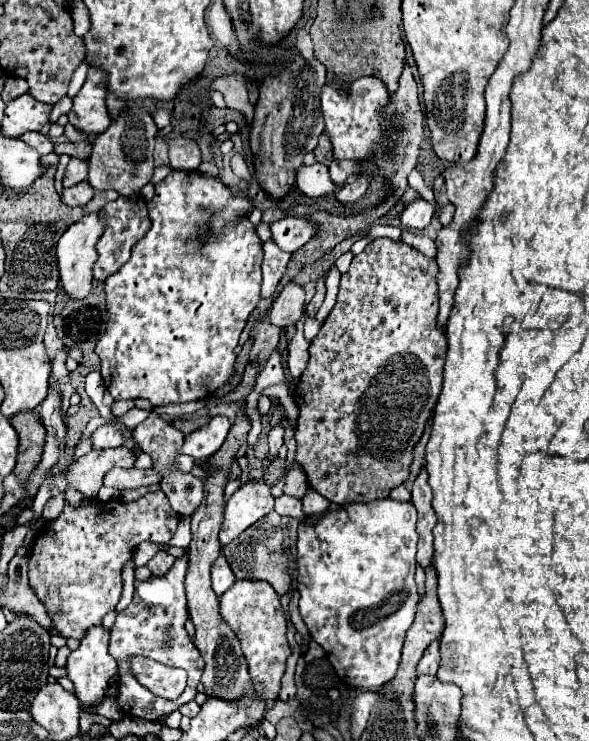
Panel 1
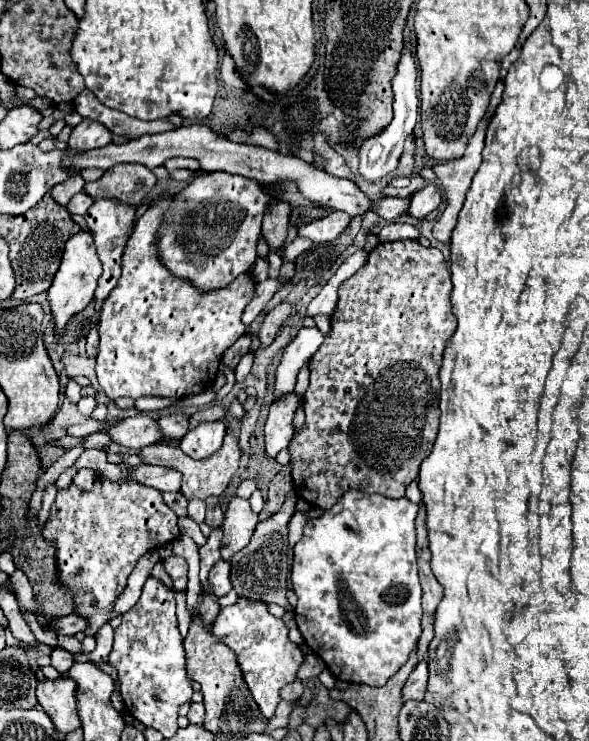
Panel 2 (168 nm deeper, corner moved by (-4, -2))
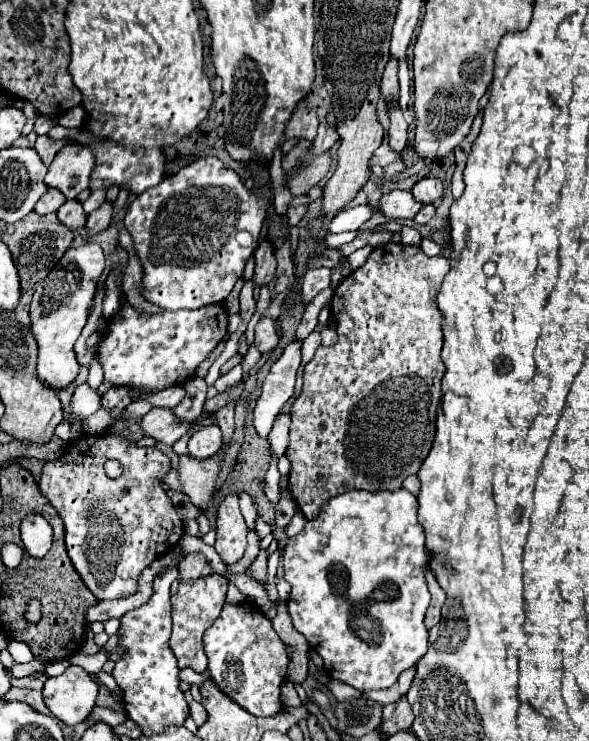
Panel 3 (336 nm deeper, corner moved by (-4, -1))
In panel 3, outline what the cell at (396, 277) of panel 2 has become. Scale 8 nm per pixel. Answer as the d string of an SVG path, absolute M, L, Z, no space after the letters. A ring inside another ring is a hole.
M386 243L386 245L378 245L374 247L374 251L370 253L368 261L364 267L356 269L354 273L350 273L346 279L342 279L342 283L336 287L334 297L332 297L332 319L334 319L334 327L338 331L338 343L332 347L324 347L320 345L316 349L314 359L306 365L304 369L304 385L302 385L302 393L300 397L294 401L292 407L292 425L290 425L290 445L286 451L288 461L292 463L290 469L290 483L288 489L294 497L294 501L298 503L298 509L306 515L306 519L312 519L320 513L320 507L324 501L328 501L330 497L336 497L344 491L350 489L366 489L366 491L398 491L402 487L402 481L408 475L416 475L420 465L426 459L426 453L430 453L432 441L434 441L434 429L436 429L436 409L440 403L440 381L442 375L446 371L442 359L440 359L440 349L442 349L442 321L444 317L440 317L440 309L436 309L436 293L440 291L440 283L446 277L446 273L450 271L450 263L446 257L438 255L438 257L428 257L422 253L420 247L414 245L402 245L402 243Z

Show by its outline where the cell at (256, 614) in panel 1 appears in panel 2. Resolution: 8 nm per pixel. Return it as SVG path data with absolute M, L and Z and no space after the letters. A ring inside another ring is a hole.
M238 600L234 606L222 608L210 632L236 654L236 662L242 670L242 678L256 700L260 712L270 718L280 702L280 688L296 680L296 670L304 656L300 648L288 640L288 628L280 618L268 614L264 602Z

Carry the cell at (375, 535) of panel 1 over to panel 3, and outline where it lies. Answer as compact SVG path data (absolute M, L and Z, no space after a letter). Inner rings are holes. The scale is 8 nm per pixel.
M406 489L378 491L378 493L346 491L342 495L328 499L322 505L320 515L316 519L308 521L296 537L288 539L284 555L282 555L282 565L284 565L284 573L286 573L284 579L292 585L292 593L288 599L288 611L290 611L290 617L294 621L294 627L308 639L310 649L314 649L324 659L324 667L326 667L328 675L332 679L340 679L340 681L352 685L358 691L386 689L386 687L394 685L396 679L400 677L400 673L406 671L408 667L412 667L414 663L418 663L428 649L428 629L424 625L424 615L426 615L426 609L430 605L430 593L428 593L428 587L424 581L424 565L428 563L428 551L424 545L422 525L416 519L416 509L418 509L416 497Z

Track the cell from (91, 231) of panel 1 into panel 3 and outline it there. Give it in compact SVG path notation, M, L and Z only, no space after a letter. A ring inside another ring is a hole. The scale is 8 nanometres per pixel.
M86 241L78 247L70 247L34 291L30 317L32 333L38 341L38 377L50 387L66 387L78 375L80 365L74 355L74 343L86 325L88 309L94 301L94 293L104 267L106 257L102 247L94 241Z

